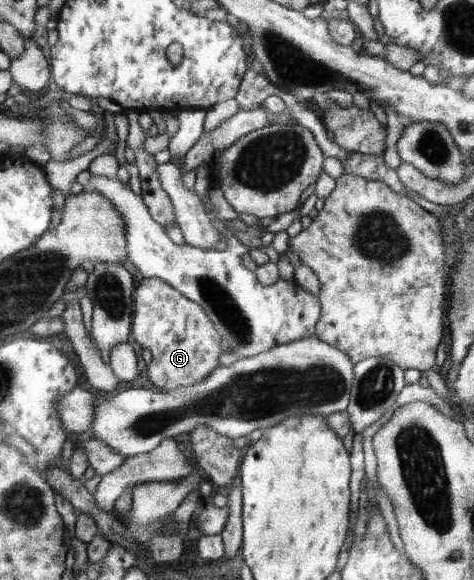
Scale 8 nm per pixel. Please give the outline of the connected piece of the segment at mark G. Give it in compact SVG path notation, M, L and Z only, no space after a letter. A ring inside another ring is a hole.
M155 276L144 277L140 281L134 290L133 299L132 343L137 343L142 349L149 349L151 352L153 359L146 365L145 370L152 385L155 385L157 389L171 391L180 389L180 387L189 387L207 378L207 374L211 374L211 370L219 367L219 356L223 354L220 334L215 330L207 313L199 305L187 300L187 297Z

